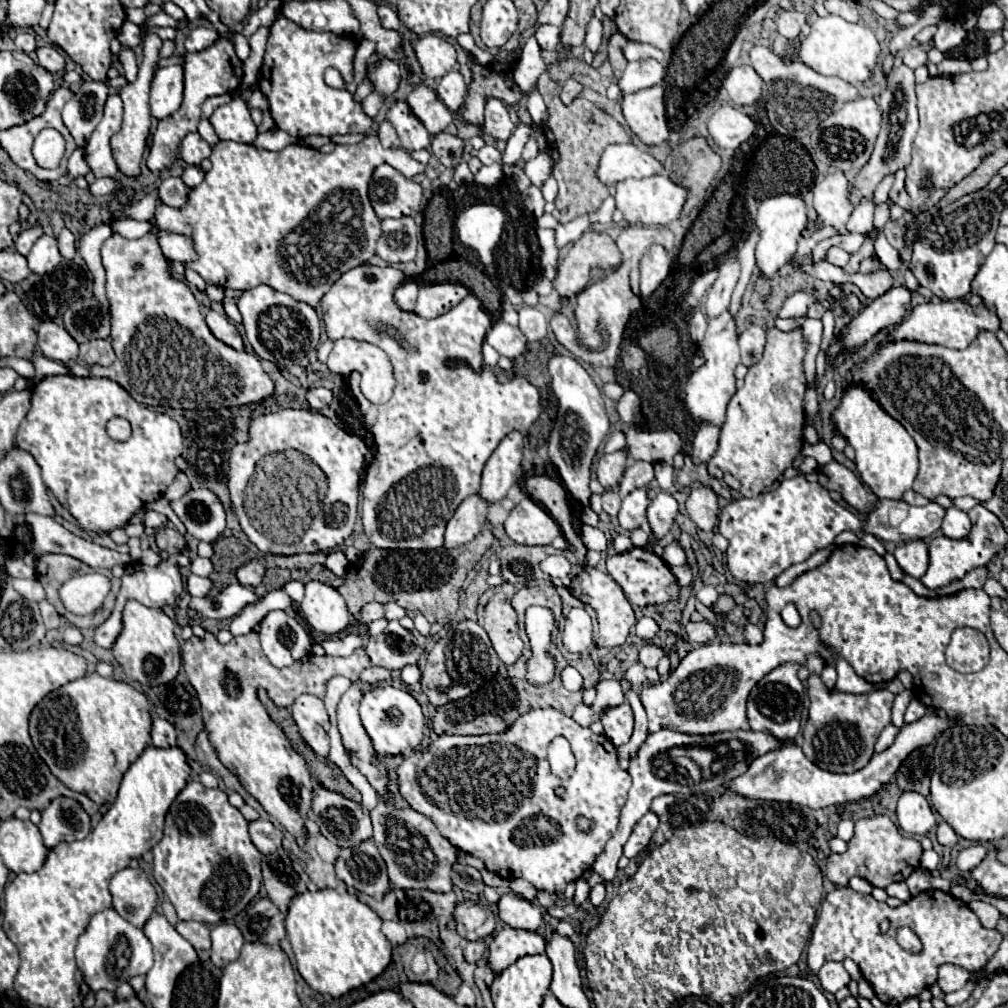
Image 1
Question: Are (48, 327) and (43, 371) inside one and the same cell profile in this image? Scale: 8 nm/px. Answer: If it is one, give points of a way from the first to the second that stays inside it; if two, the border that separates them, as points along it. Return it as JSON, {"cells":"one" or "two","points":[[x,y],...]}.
{"cells":"two","points":[[38,352],[44,354],[44,357],[47,357],[48,359],[53,359],[54,361],[59,361],[63,364],[68,365]]}

